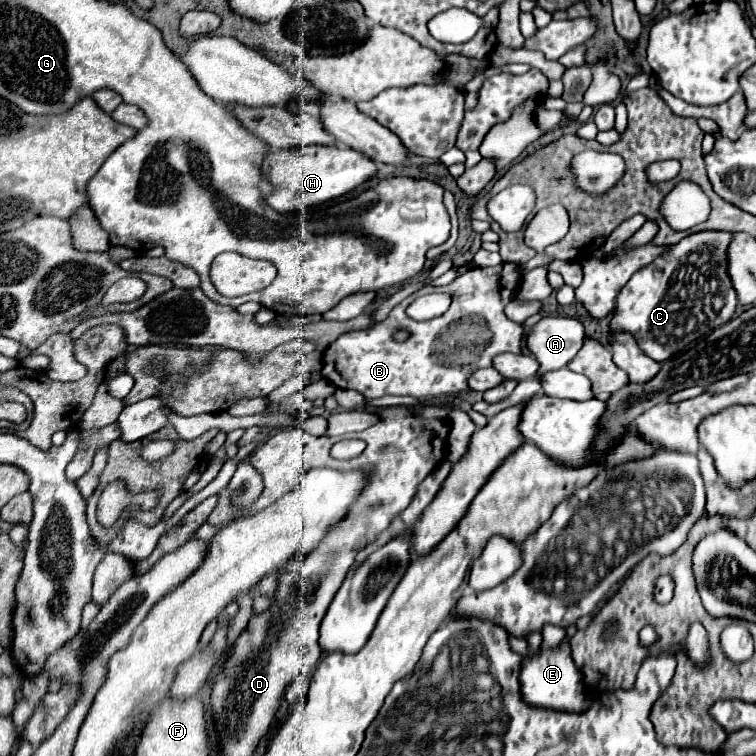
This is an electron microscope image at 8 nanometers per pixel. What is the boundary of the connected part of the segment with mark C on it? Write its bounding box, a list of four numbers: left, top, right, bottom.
[610,232,738,362]

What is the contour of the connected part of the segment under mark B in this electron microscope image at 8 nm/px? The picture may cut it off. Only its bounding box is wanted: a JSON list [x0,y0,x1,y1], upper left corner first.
[322,262,526,400]

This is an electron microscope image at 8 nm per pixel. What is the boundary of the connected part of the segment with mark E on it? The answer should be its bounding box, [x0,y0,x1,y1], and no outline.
[520,624,592,712]

